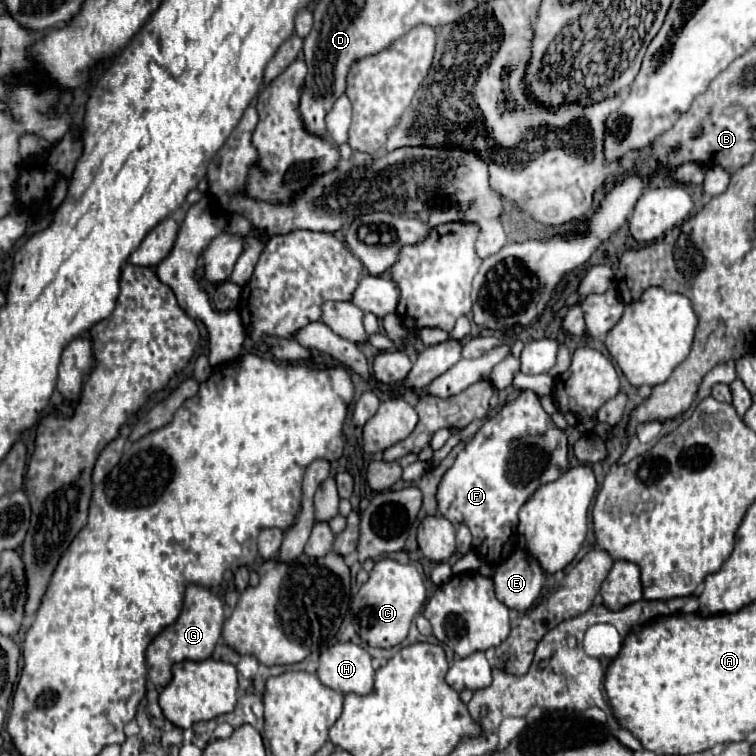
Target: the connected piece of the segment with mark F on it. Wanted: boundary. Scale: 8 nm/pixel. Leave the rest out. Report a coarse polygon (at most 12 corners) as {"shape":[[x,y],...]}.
{"shape":[[533,391],[485,421],[437,487],[439,511],[499,565],[517,513],[569,469]]}

